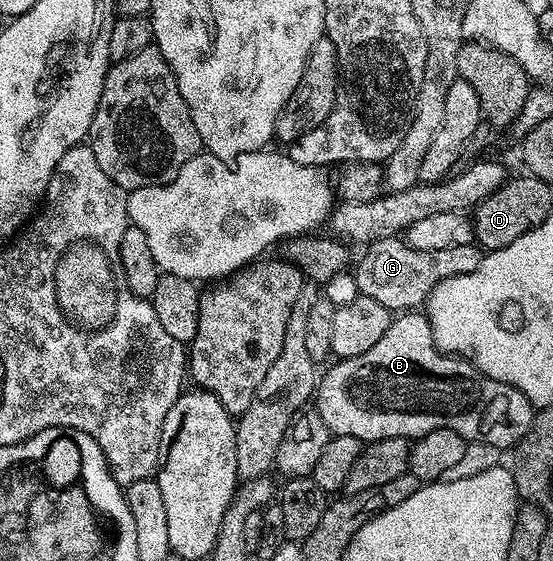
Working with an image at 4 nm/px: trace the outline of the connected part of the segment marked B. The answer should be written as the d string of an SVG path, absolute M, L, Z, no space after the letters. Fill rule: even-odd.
M403 313L392 318L389 329L385 329L385 337L381 337L373 349L357 357L335 361L318 380L313 406L321 413L321 421L325 421L332 436L357 437L364 444L393 437L414 441L433 429L453 429L453 433L462 439L488 443L500 449L514 448L519 439L530 431L537 414L536 408L517 389L501 381L493 381L468 359L440 351L433 329L423 313Z

